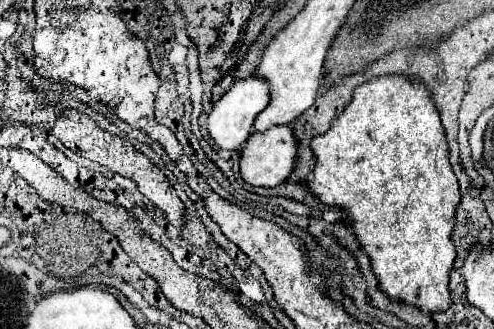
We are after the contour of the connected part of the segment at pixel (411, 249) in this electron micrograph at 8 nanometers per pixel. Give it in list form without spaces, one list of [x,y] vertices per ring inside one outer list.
[[[373,77],[371,81],[367,81],[367,83],[359,85],[359,89],[355,89],[349,107],[335,119],[331,129],[327,133],[317,135],[317,137],[311,139],[311,149],[313,149],[313,155],[315,155],[315,167],[307,175],[305,185],[313,193],[313,197],[317,197],[321,203],[335,205],[345,213],[343,221],[351,227],[355,239],[365,249],[365,253],[371,261],[371,271],[375,273],[377,285],[385,293],[385,297],[389,297],[391,301],[413,305],[423,313],[447,311],[451,307],[449,271],[451,271],[453,261],[455,261],[455,245],[451,241],[451,233],[455,229],[455,211],[457,211],[457,205],[459,205],[459,183],[457,183],[455,173],[451,171],[443,125],[439,121],[439,113],[437,113],[433,101],[431,101],[427,89],[423,89],[423,85],[419,85],[417,81],[407,81],[407,77]]]

